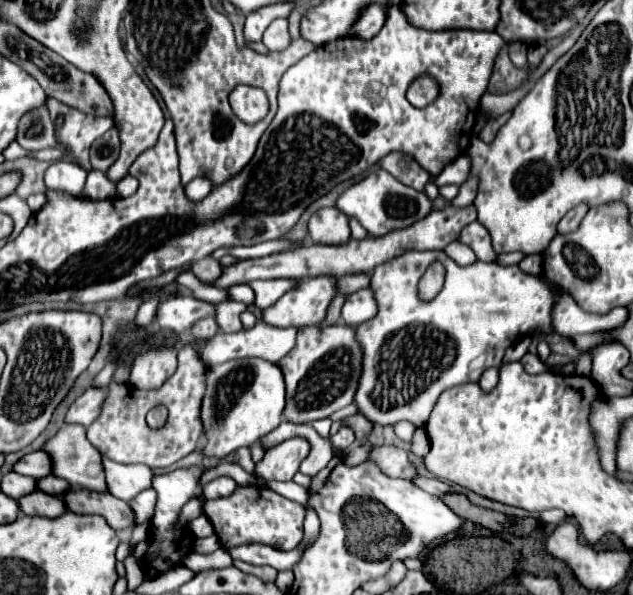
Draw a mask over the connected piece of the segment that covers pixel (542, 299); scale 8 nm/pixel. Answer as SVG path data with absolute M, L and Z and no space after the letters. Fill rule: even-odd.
M409 251L393 261L377 265L371 277L371 289L375 291L379 311L373 319L357 327L357 341L363 347L365 361L355 403L373 423L395 425L397 421L411 421L415 427L425 425L429 409L433 409L437 397L445 389L463 383L477 383L487 367L499 367L505 349L517 337L527 333L553 333L551 313L557 291L565 291L555 283L545 283L539 275L523 273L517 265L503 267L497 263L475 261L473 265L461 267L449 259L445 251ZM433 261L439 261L445 267L445 285L433 301L419 307L417 281Z

